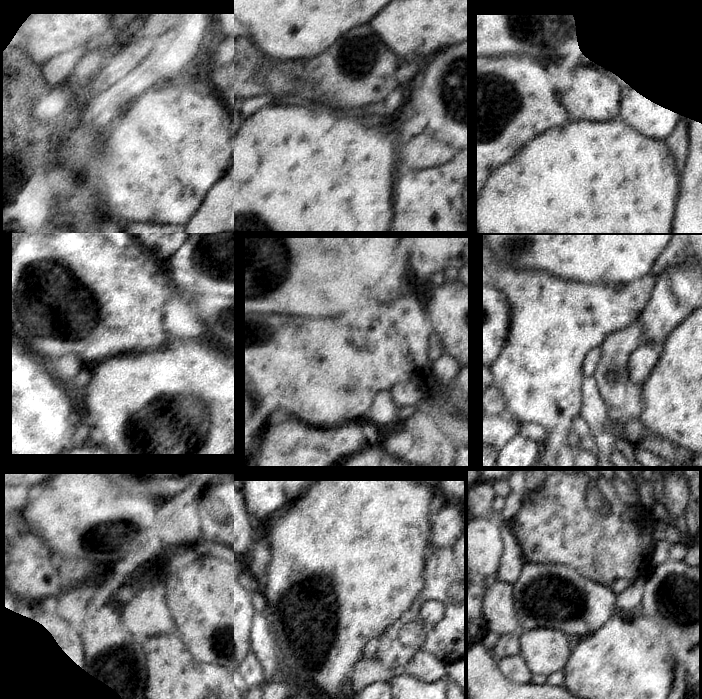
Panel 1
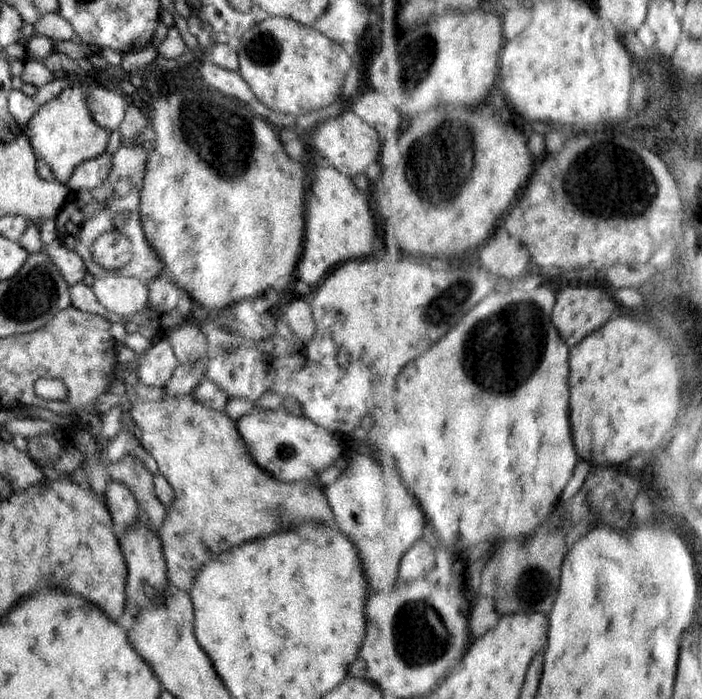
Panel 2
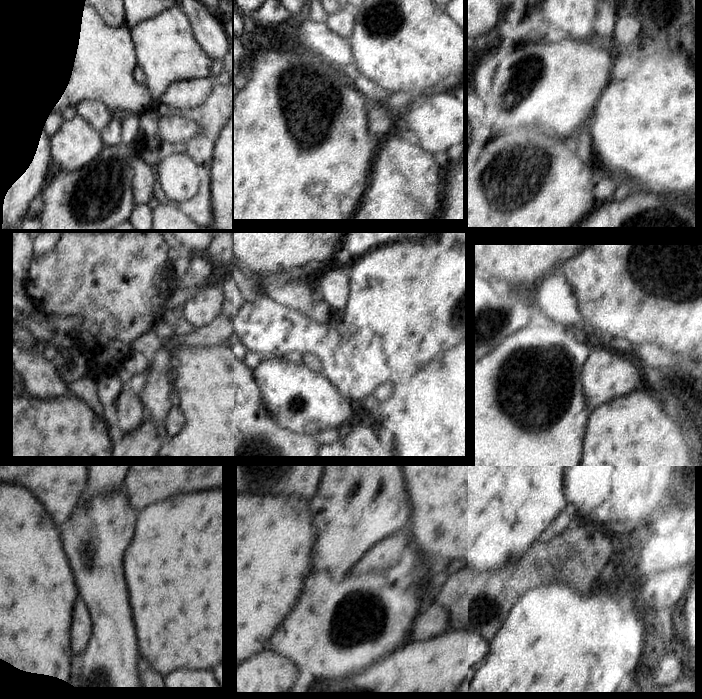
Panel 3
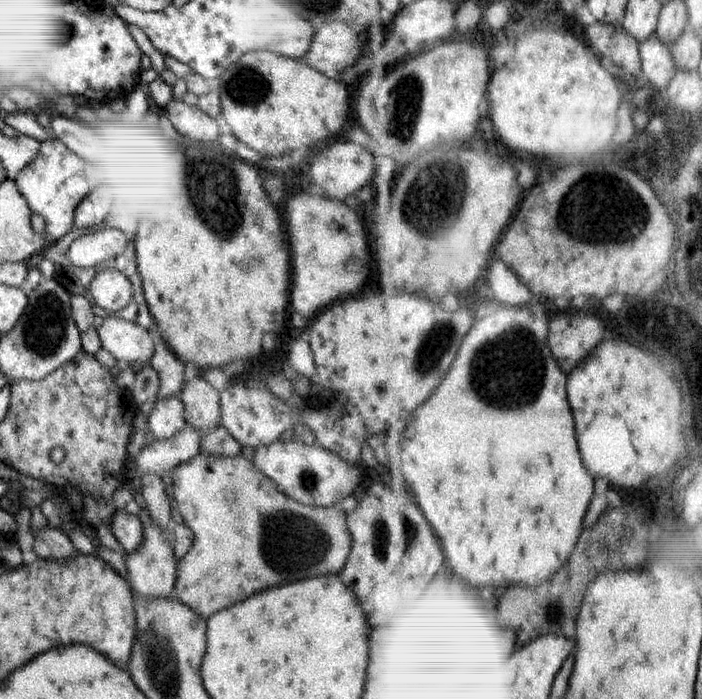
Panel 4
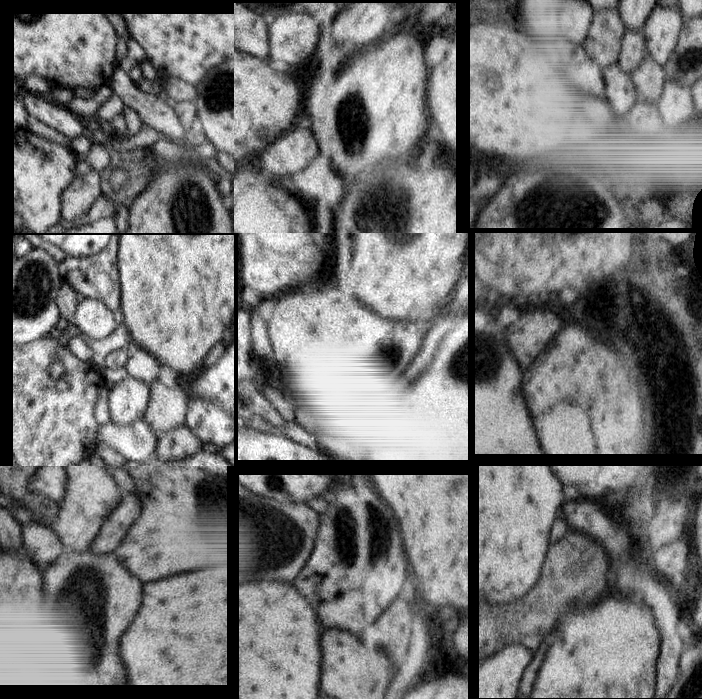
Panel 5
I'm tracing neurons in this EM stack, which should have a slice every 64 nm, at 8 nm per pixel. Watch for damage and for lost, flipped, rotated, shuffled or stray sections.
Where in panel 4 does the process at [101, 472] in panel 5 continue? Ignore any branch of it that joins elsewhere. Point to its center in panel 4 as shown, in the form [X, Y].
[153, 570]

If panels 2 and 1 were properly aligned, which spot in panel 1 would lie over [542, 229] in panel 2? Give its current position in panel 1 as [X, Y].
[141, 310]

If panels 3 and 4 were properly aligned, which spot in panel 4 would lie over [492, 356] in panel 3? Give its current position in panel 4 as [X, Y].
[454, 359]

